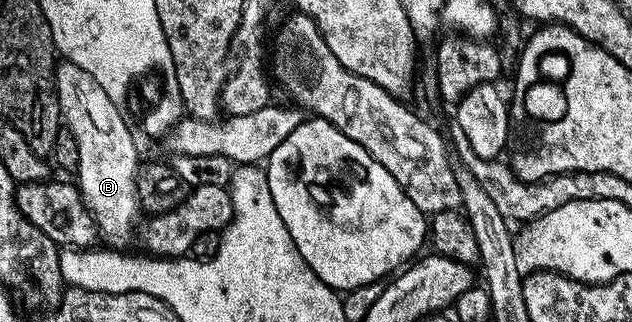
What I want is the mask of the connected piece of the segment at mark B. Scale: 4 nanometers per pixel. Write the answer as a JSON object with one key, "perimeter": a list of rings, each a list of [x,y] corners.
{"perimeter":[[[69,62],[55,67],[54,89],[58,95],[61,123],[72,132],[79,147],[76,183],[82,200],[94,218],[99,237],[107,245],[126,246],[136,236],[134,223],[140,217],[136,194],[136,170],[140,157],[134,136],[122,117],[123,109],[100,90],[100,82],[96,82],[88,70],[80,70],[80,66]]]}

